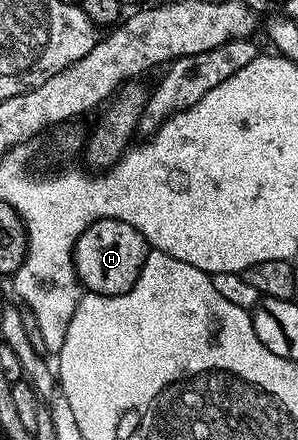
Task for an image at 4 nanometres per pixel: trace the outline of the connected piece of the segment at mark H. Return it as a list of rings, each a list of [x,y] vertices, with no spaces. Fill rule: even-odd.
[[[104,217],[91,223],[91,227],[87,227],[83,231],[83,235],[79,235],[79,239],[72,242],[71,248],[78,281],[88,292],[110,297],[111,295],[123,295],[137,282],[139,271],[145,262],[147,242],[144,235],[134,227],[132,221],[121,221],[117,217]]]

